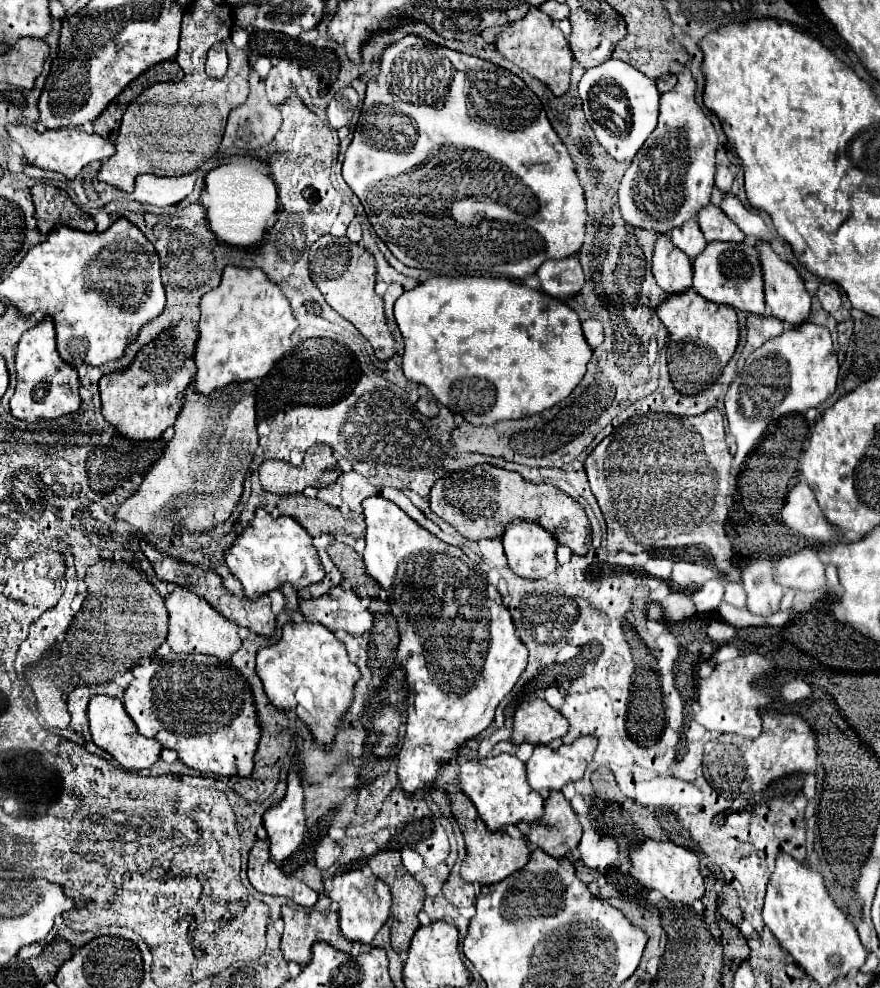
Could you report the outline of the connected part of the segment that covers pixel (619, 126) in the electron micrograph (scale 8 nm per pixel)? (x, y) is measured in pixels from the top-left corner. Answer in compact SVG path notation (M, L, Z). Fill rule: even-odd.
M609 59L603 65L591 67L585 71L585 75L579 81L579 95L583 101L583 109L589 117L591 127L595 129L595 135L599 139L599 143L605 147L605 151L617 159L617 161L631 161L637 151L641 149L641 145L647 141L647 137L651 135L651 131L657 127L657 115L659 115L659 99L661 93L657 89L655 79L643 75L641 71L633 69L631 65L617 61L617 59ZM607 77L611 77L613 81L617 81L619 89L625 93L627 103L629 103L629 121L621 121L621 123L611 123L611 121L603 121L603 111L599 109L599 105L595 105L595 91L599 81L605 81ZM613 127L613 129L611 129Z

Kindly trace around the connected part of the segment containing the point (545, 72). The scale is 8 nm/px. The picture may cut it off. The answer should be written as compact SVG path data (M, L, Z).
M531 7L529 13L521 21L515 21L515 23L507 25L507 29L497 35L495 45L517 67L521 67L529 75L533 75L533 77L541 79L543 83L547 83L547 87L555 95L563 95L567 91L571 65L573 65L573 55L571 55L569 41L553 25L553 21L545 13L541 13L537 7L535 9Z

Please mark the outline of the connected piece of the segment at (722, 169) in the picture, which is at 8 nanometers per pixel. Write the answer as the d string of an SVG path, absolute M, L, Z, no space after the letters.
M719 165L717 173L715 173L715 187L719 191L729 191L731 185L733 185L733 175L731 175L729 167L727 165Z

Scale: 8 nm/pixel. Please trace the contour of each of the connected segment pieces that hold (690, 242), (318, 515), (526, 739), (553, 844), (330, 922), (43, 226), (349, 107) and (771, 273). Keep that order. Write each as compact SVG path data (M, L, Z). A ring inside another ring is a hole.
M695 219L685 221L681 227L671 231L671 241L675 247L679 247L683 253L687 253L691 259L697 257L701 253L701 249L705 249L707 241L701 235L701 229L697 227Z
M305 495L281 497L277 501L281 515L295 519L311 537L323 533L347 533L351 537L365 535L365 519L357 513L343 513L319 499L309 499Z
M545 699L525 701L513 715L513 735L515 745L547 745L567 733L567 719L561 711L553 709Z
M551 791L549 797L545 799L545 809L543 815L533 821L533 823L517 823L517 829L521 831L521 835L535 843L539 849L543 849L547 855L551 857L565 857L569 851L573 851L581 839L581 825L575 819L575 813L571 809L571 805L565 801L561 791Z
M283 905L281 913L285 921L285 931L281 937L281 951L287 961L297 961L307 965L312 958L311 948L315 941L327 941L335 949L351 953L353 943L345 939L339 931L337 911L303 911Z
M37 183L31 189L31 195L41 235L47 235L55 225L67 225L79 231L95 231L93 217L81 211L63 189Z
M345 87L341 89L329 103L327 107L327 119L331 123L331 127L339 129L339 127L345 127L351 117L353 117L353 111L357 109L359 105L359 99L357 99L357 93L353 87Z
M757 241L757 251L759 251L759 261L763 267L763 281L765 281L765 303L771 309L771 315L777 319L789 323L789 325L799 325L807 321L809 311L811 311L811 295L805 289L803 279L795 271L795 267L787 261L783 261L767 241Z

